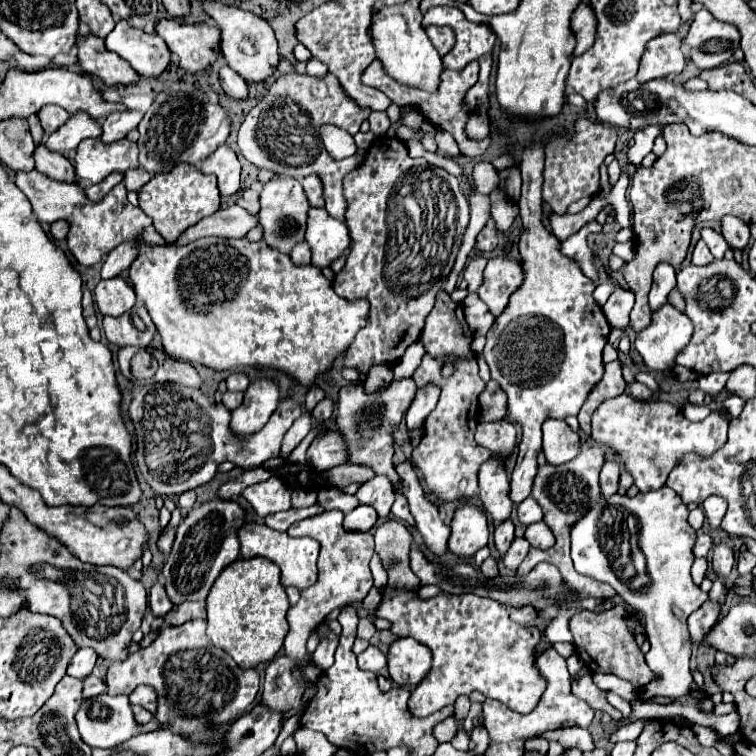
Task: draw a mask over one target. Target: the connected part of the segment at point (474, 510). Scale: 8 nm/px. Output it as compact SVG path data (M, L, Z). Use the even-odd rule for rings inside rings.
M461 502L451 522L449 550L459 558L471 558L479 548L487 546L487 538L489 526L485 512L471 502Z

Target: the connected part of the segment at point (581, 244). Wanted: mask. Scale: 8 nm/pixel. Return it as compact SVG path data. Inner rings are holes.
M598 222L587 224L583 230L579 230L577 234L573 234L571 238L567 238L565 242L561 242L561 252L565 256L571 256L579 262L581 270L597 284L597 268L593 266L593 252L587 246L586 238L590 233L598 233L602 230L602 225Z

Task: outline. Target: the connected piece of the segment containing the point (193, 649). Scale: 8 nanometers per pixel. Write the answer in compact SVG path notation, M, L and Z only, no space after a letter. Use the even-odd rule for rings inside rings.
M189 620L181 626L165 624L155 642L129 654L123 662L107 670L107 694L127 694L140 684L149 684L157 692L157 722L163 730L189 738L203 728L221 728L237 720L259 692L259 674L255 668L241 670L233 658L215 648L205 636L205 620Z

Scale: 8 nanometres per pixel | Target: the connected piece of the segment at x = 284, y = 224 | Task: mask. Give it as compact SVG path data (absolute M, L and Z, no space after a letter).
M275 178L263 186L259 204L261 210L257 218L259 218L259 226L263 228L263 240L273 250L291 254L291 250L305 240L305 222L307 222L307 212L311 208L301 184L295 178Z

